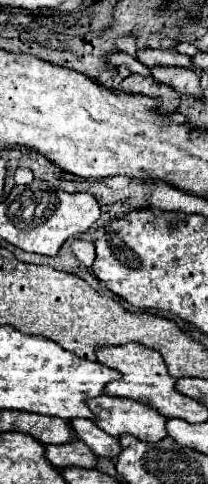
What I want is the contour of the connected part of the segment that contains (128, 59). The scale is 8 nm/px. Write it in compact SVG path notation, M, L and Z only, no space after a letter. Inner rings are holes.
M112 53L112 55L110 55L110 63L112 63L114 67L124 65L124 67L128 67L132 73L152 77L152 75L150 75L150 69L148 69L146 65L138 63L138 59L136 59L136 57L132 57L132 55L128 55L128 53L118 53L118 55L116 55L116 53Z

